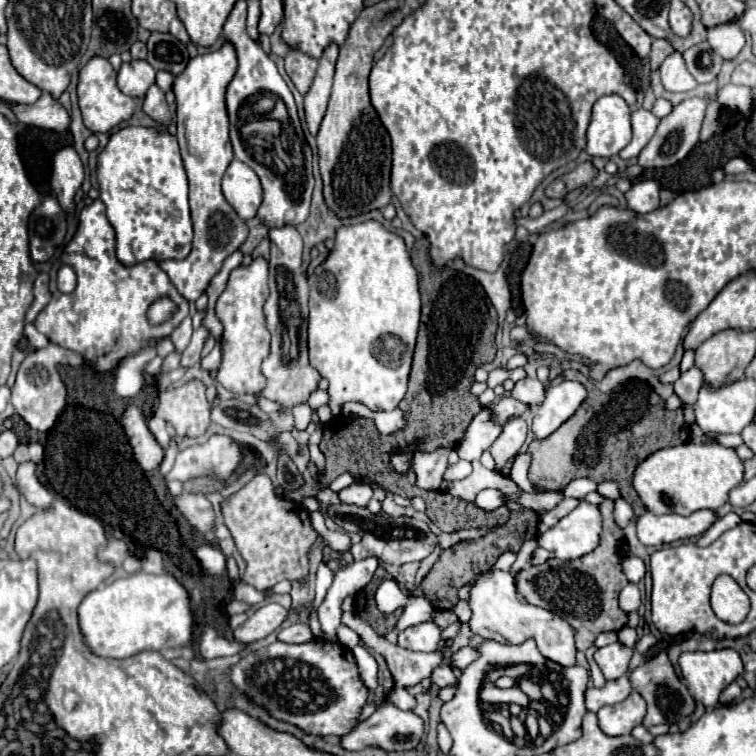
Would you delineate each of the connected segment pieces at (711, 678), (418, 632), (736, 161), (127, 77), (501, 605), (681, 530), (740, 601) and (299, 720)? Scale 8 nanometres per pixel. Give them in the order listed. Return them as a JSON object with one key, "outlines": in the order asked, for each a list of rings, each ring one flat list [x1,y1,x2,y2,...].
{"outlines":[[[732,648,712,652,682,652,678,662,686,686,690,686,692,698,704,706,714,706,724,686,742,674,742,660]],[[422,622,406,628,398,636,398,644,408,650,436,650,440,640,440,628,434,622]],[[734,157,730,159,723,167,727,175,735,175,744,173,750,168,750,164,741,157]],[[132,60,122,64,118,72,118,88,132,98,144,98,154,80,156,70,146,60]],[[486,570,474,576,470,584,470,598,468,598,472,618,468,626,474,634,482,638,500,640,504,644,522,644,526,638,534,638,538,650,548,660,554,660,562,666,572,666,576,662,576,646,574,646,574,632,566,620,560,620,554,612,544,608,524,604,518,600,518,592,514,586,514,576,504,570]],[[698,510,690,516,652,514,646,512,638,520,638,538,644,546,664,546,676,540,692,538,706,532,716,520,712,510]],[[718,576,712,586,714,614,728,624,738,624,748,614,748,608,750,600,744,590,730,576]],[[276,640,266,648,242,656,230,668,228,680,242,696,246,696,256,706,266,708,270,716,274,716,276,720,294,724,304,734,318,734,318,736,328,736,328,734,342,736,344,732,350,732,358,724,356,718,368,698,368,688,360,680,352,652,338,642,328,644,328,640,310,640,306,644,286,644]]]}

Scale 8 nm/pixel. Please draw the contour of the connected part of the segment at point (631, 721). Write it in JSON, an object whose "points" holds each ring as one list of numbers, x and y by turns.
{"points":[[632,692,624,702,600,708,598,722,604,734,622,736,622,734,630,734,632,728,642,722,644,714,646,714,644,698,638,692]]}

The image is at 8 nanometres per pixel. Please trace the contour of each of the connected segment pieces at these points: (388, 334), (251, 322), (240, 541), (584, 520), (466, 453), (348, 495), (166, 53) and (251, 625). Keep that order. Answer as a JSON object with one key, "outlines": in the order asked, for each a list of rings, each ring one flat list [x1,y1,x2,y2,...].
{"outlines":[[[366,220,336,230,334,248,328,258,308,276,310,318,308,352,310,364,330,382,328,406,332,416,342,412,346,402,360,402,370,410,394,410,408,390,408,374,420,324,418,274,404,240,386,230,378,220]],[[256,258,248,268,232,270,226,290,216,302,216,316,222,322,222,364,216,382,234,394,258,394,264,388,260,364,270,354,270,332,264,318,264,302,268,298,268,262]],[[256,476,236,496,226,500,222,504,222,514,242,558,246,560,242,582,256,590,266,590,280,580,306,580,308,554,318,534,310,524,306,508,280,498,268,476]],[[582,502,540,536,540,546,558,560,574,560,596,548,600,528,602,520,596,504]],[[482,410,470,422,464,438,456,446,456,452,460,458,470,460,470,462,478,460,482,456,482,452,492,446,496,436,500,436,500,426,492,424,488,414,490,414,490,410]],[[352,484,350,488,344,488,338,492,338,498,344,504,356,504,356,506,366,506,368,504,368,484]],[[152,32,148,40,148,58,146,58,156,70,166,70,174,76,178,76,190,56,186,46,176,40,172,34,162,34,162,32]],[[266,602,262,608,258,608,242,626,238,626,232,634,238,642,256,642,278,630,284,620,288,618,288,610,280,604]]]}

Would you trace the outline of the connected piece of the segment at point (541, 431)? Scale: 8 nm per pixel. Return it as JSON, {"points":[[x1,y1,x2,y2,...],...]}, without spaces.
{"points":[[564,380,548,390,548,396,542,406,534,410,534,424,532,432,536,440,542,440,550,436,554,430,558,430,584,402,586,388,580,382]]}

